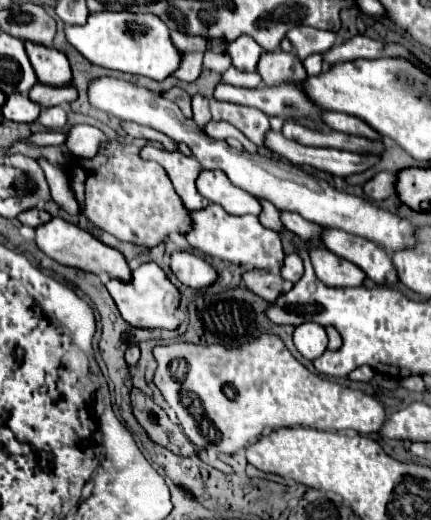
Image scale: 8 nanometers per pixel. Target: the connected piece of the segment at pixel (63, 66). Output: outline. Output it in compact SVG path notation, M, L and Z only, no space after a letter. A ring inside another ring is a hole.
M24 43L24 45L40 83L50 87L66 87L72 83L70 63L64 53L36 43Z

